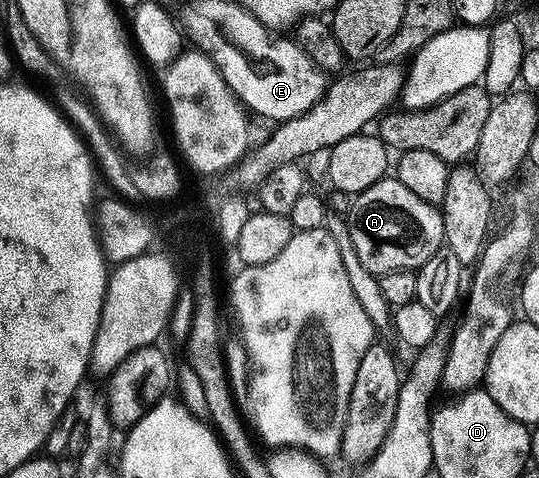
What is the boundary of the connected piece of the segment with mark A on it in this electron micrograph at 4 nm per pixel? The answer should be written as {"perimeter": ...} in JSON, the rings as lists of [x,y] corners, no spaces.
{"perimeter":[[[387,175],[381,181],[372,183],[363,193],[353,194],[350,210],[345,214],[344,220],[350,228],[349,248],[356,251],[356,259],[369,273],[381,275],[388,271],[400,271],[401,269],[419,270],[433,253],[443,248],[444,223],[439,206],[420,199],[404,183],[400,183],[393,176]]]}

